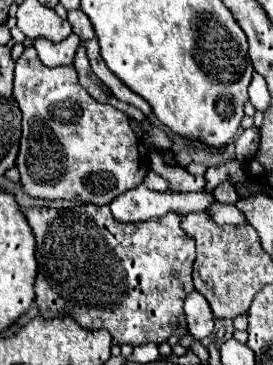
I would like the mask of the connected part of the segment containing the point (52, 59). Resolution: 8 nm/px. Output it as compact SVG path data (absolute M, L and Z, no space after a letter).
M72 34L66 40L62 40L60 44L52 44L48 40L36 40L34 48L38 50L38 56L46 66L72 64L74 62L74 54L80 48L80 38L76 34Z

